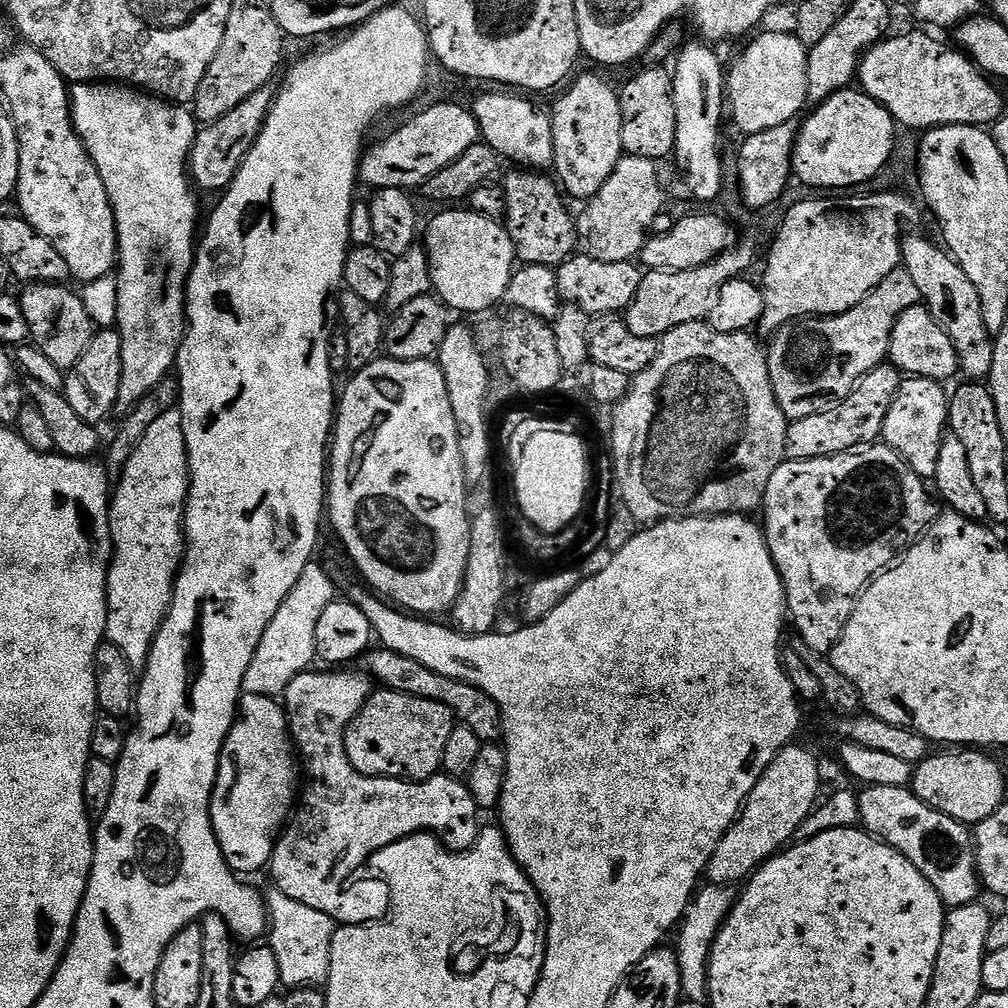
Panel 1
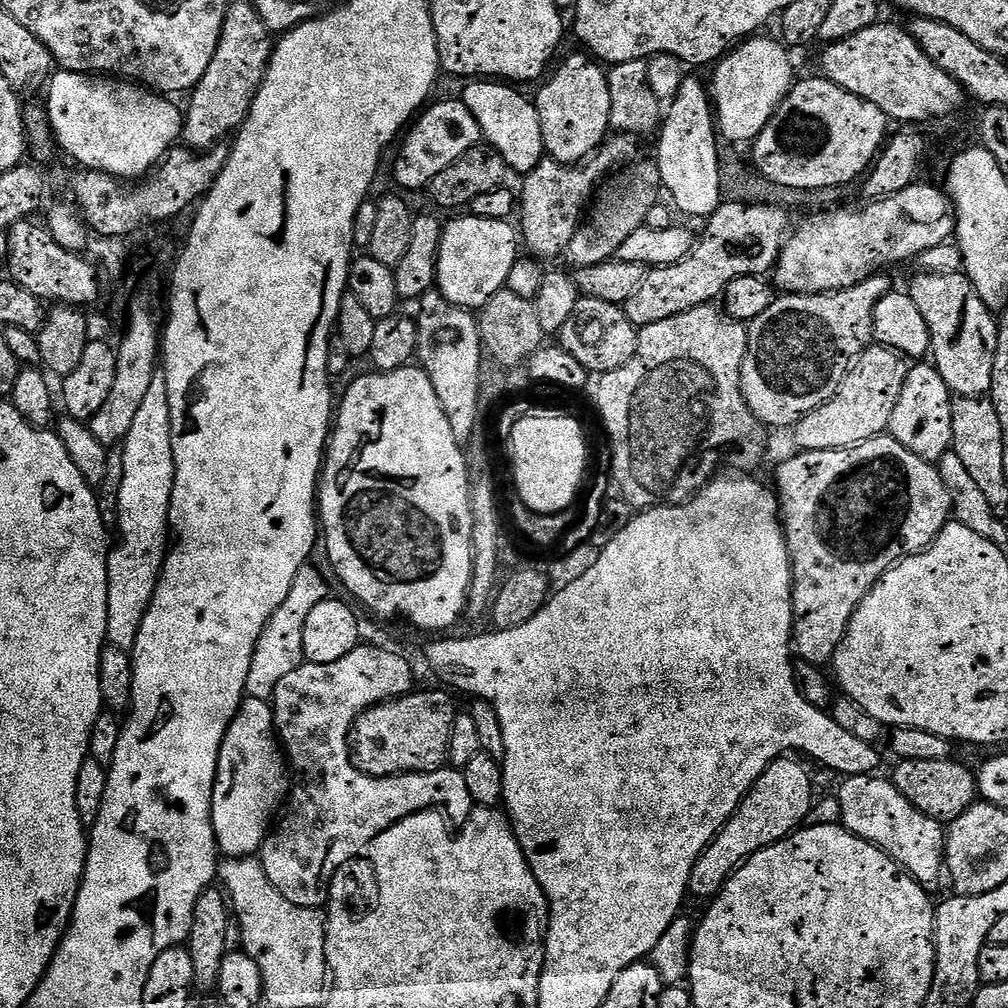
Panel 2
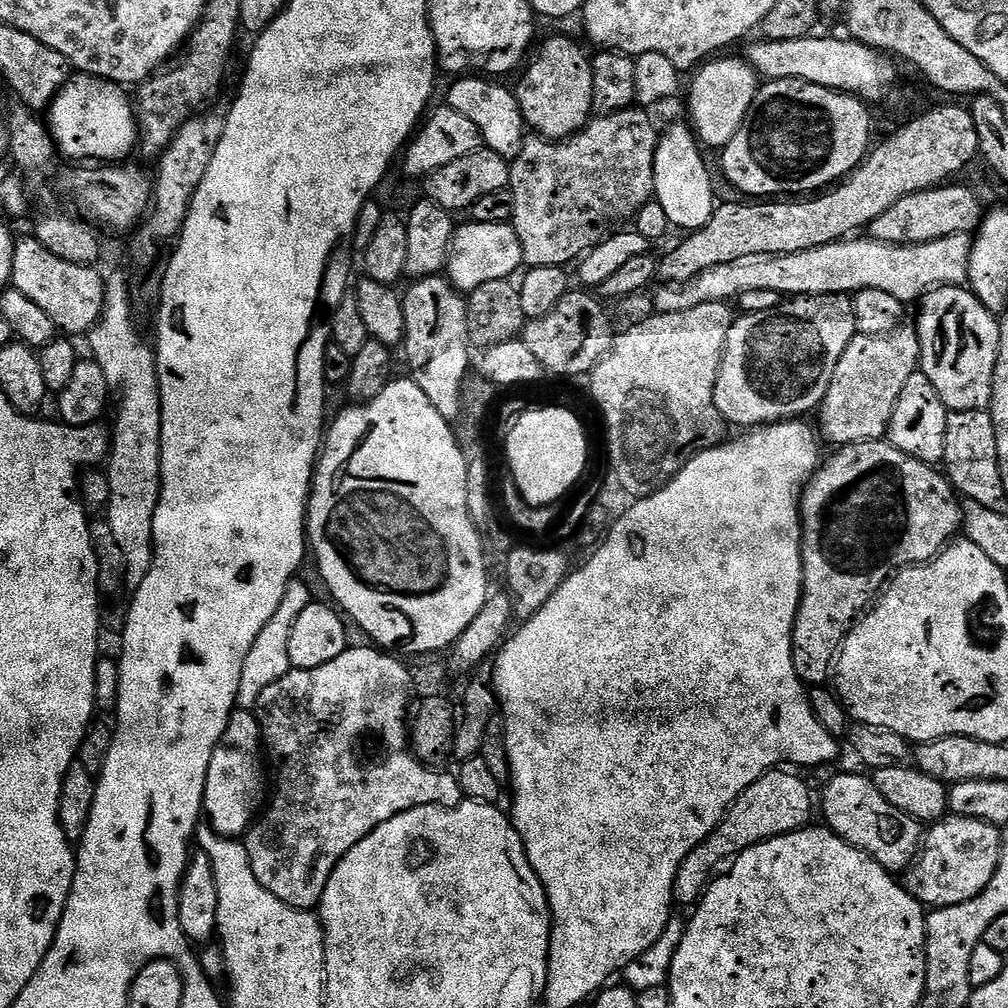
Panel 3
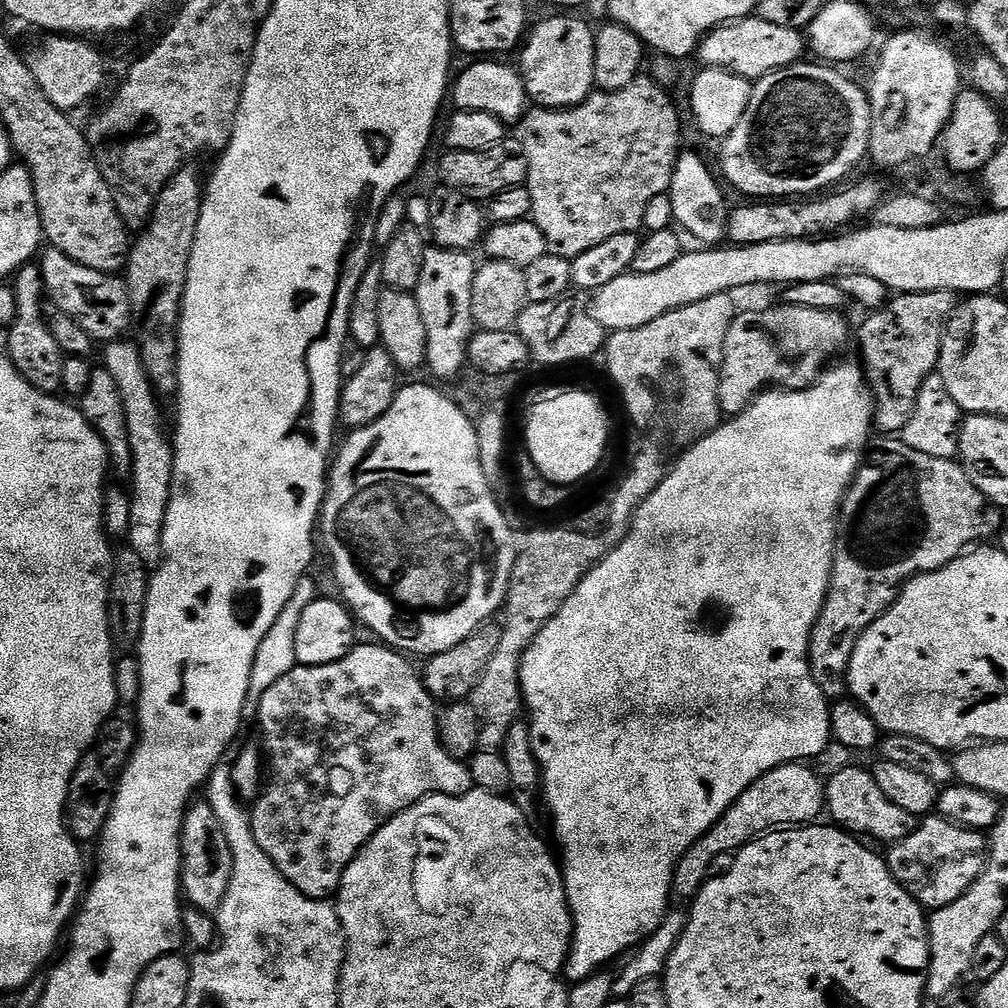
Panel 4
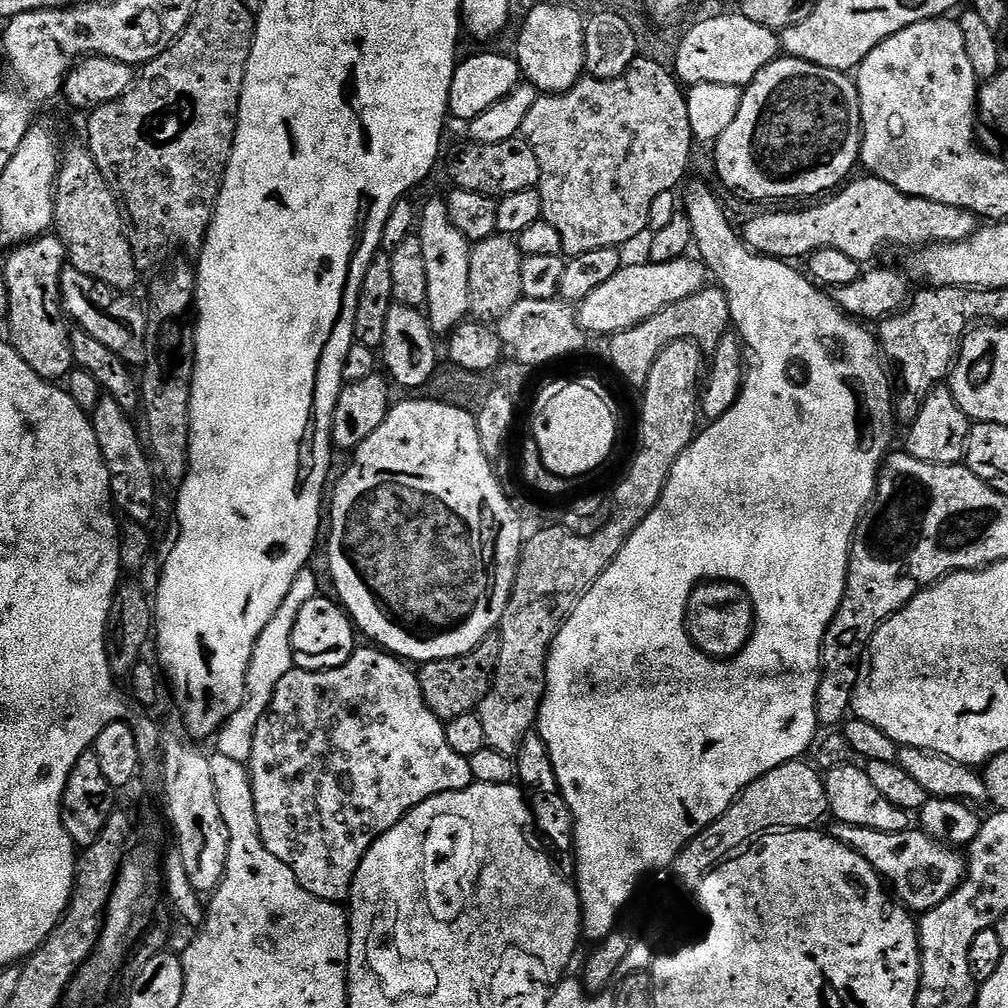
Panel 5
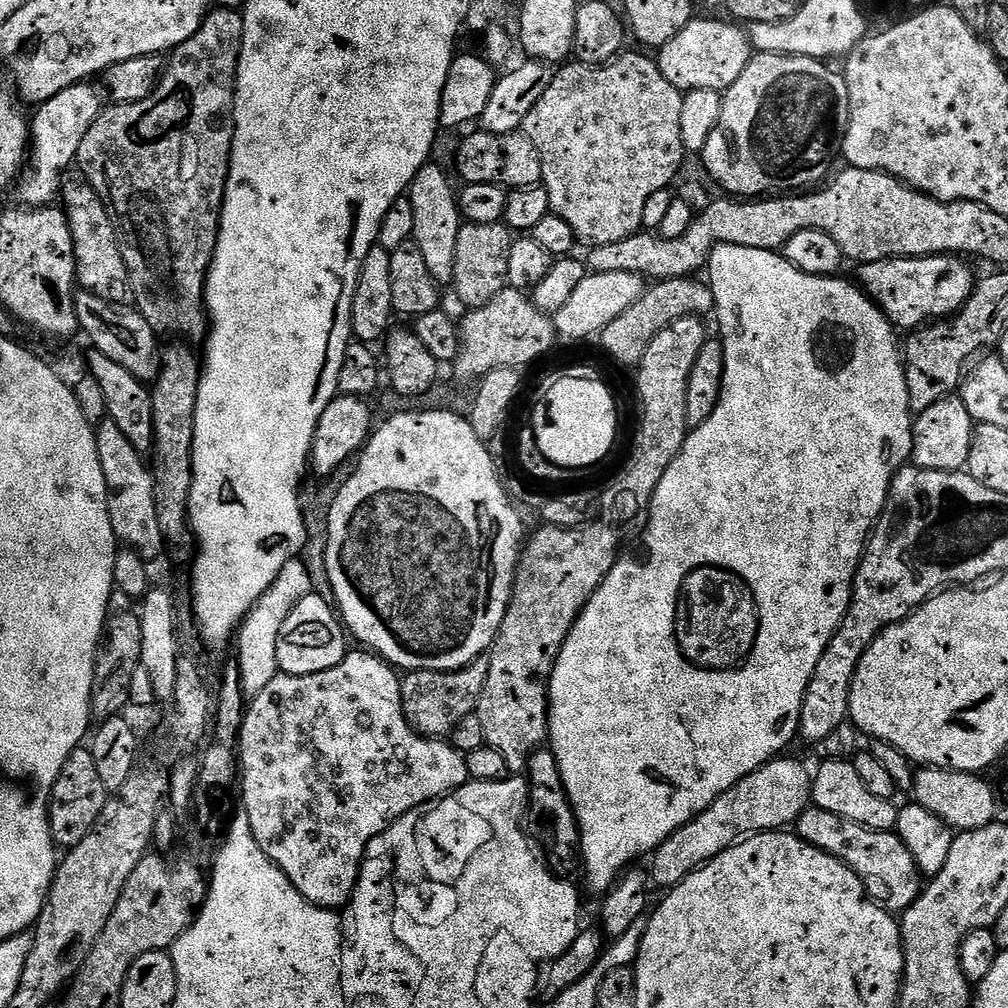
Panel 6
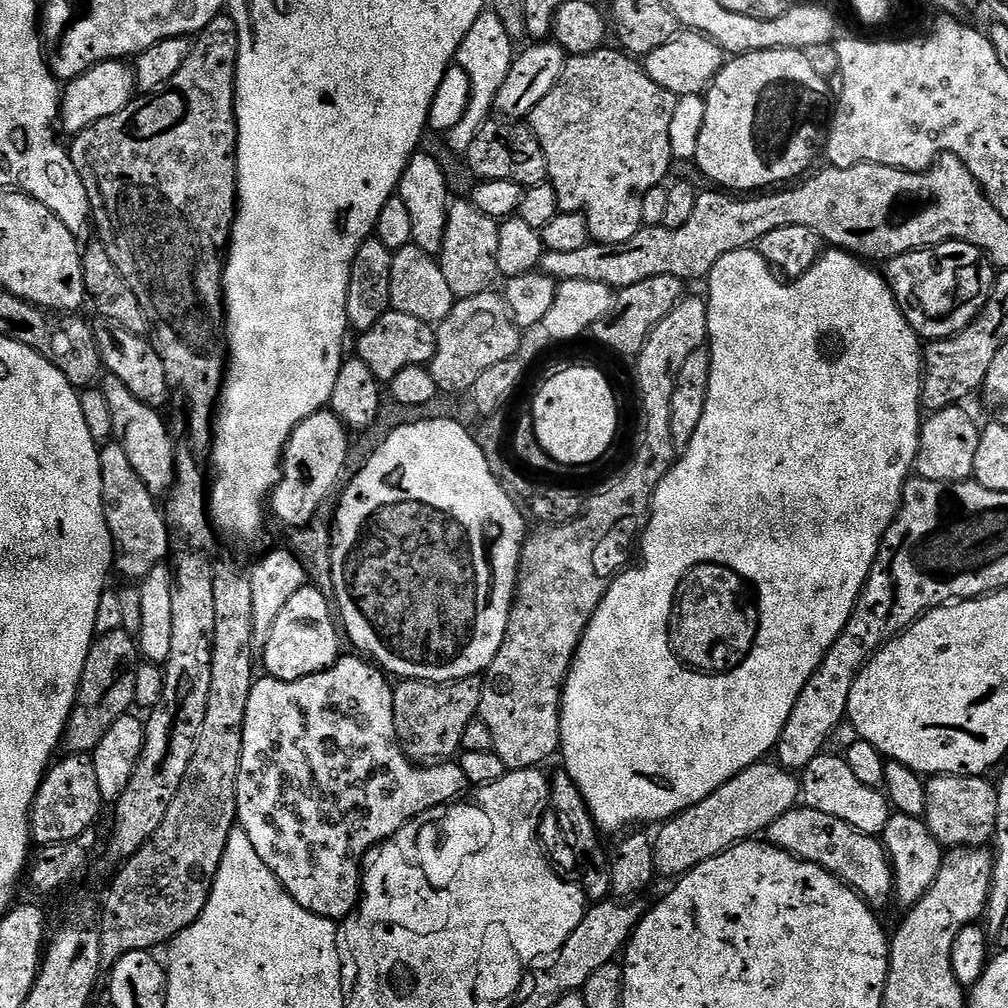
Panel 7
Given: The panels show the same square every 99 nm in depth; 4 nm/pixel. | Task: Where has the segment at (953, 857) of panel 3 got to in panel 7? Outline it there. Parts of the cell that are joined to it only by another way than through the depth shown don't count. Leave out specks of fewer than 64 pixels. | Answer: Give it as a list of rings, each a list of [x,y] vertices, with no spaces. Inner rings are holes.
[[[797,806],[769,826],[766,840],[775,848],[786,850],[800,860],[814,862],[830,874],[839,876],[873,909],[881,910],[887,906],[888,900],[890,904],[893,899],[896,878],[892,874],[892,862],[888,859],[883,843],[877,837],[868,836],[850,826],[850,822],[842,822],[842,818],[822,814],[822,810]]]

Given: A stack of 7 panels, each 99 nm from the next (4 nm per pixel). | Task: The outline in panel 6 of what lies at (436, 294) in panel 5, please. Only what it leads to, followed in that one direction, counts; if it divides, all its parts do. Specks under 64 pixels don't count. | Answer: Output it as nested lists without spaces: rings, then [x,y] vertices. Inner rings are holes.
[[[435,162],[424,165],[406,193],[410,206],[414,206],[414,234],[412,240],[422,250],[422,258],[437,284],[451,285],[454,274],[454,253],[458,246],[458,230],[462,223],[457,189],[452,189],[448,176]]]

